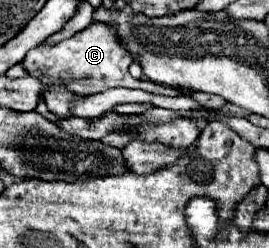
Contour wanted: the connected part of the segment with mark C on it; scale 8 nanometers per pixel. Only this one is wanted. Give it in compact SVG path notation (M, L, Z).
M92 23L84 31L76 33L74 37L70 37L58 45L42 43L42 45L34 47L32 51L28 51L26 57L22 59L22 63L30 75L38 77L44 83L64 85L66 89L70 89L72 93L78 93L78 95L92 95L92 93L106 91L110 87L144 89L150 93L170 97L184 95L182 89L176 91L174 87L158 85L152 81L144 81L143 83L142 80L130 77L128 65L131 65L132 62L133 57L124 47L120 35L116 33L116 29L112 25L106 25L106 23Z

